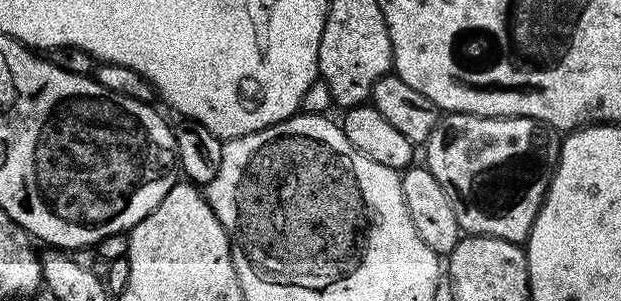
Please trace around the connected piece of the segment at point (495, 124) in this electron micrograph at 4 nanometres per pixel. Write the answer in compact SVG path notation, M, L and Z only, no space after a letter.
M447 114L439 118L432 137L424 144L424 165L450 193L458 214L458 224L466 235L487 235L509 243L525 244L530 230L546 200L546 190L558 167L560 135L553 127L538 119L514 116L512 119L493 119L487 115Z

